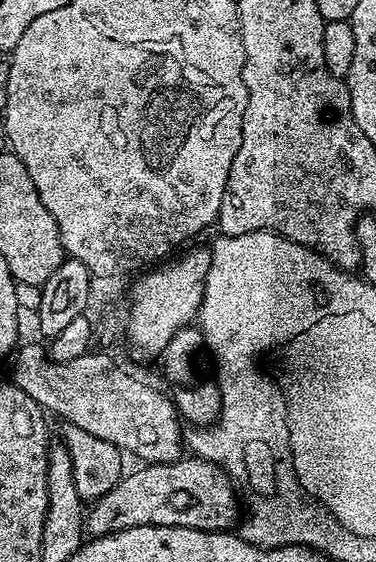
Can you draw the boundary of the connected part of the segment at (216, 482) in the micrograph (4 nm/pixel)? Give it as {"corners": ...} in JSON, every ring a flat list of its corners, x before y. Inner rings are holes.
{"corners":[[184,456,178,462,153,462,138,468,140,469,134,472,129,471,106,496,91,505,85,515,85,529,91,537,104,537,110,533,124,531,126,528,146,526,228,532,237,525,242,514,238,505,237,487,213,462,195,456]]}

